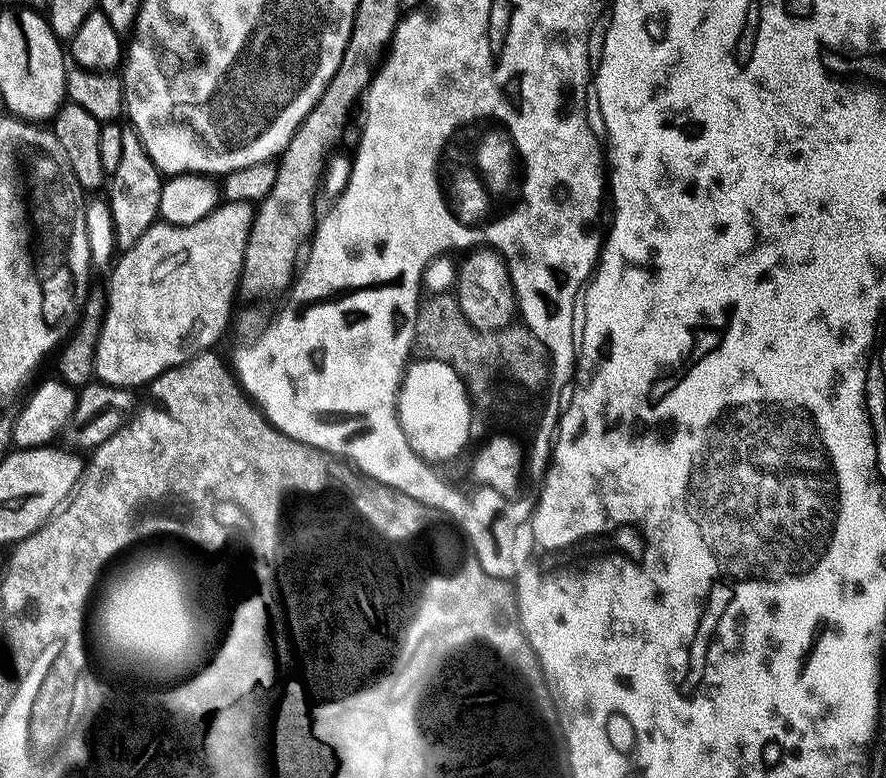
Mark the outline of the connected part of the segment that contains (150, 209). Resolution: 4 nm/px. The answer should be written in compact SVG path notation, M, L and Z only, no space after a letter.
M128 126L123 131L122 162L119 163L117 172L110 176L106 199L114 214L116 247L121 253L126 253L134 246L138 246L138 242L142 242L142 234L149 232L160 220L162 190L166 180L158 166L154 166L150 154L146 154L146 146L142 146L140 135L135 128Z

